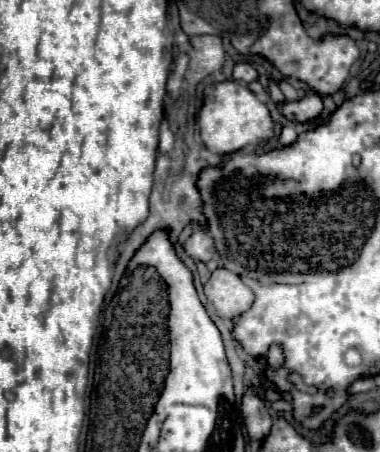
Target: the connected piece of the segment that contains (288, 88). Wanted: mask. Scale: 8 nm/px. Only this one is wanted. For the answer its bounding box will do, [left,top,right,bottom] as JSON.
[280,82,302,102]

